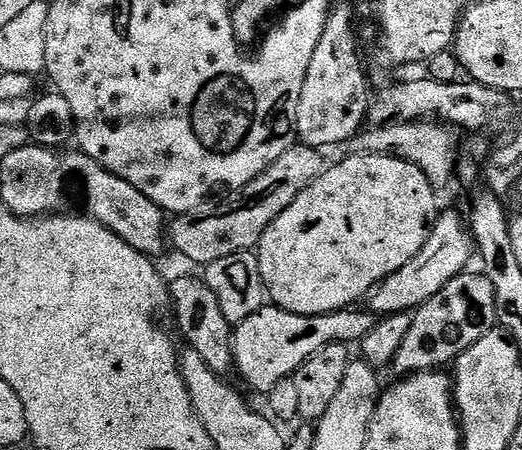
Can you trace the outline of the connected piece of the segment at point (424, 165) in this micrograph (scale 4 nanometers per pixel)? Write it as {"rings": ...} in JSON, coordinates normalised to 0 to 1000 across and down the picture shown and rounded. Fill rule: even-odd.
{"rings":[[[837,271],[743,276],[734,284],[709,282],[682,304],[682,336],[709,347],[755,347],[766,356],[787,360],[818,387],[831,420],[847,422],[845,418],[858,413],[860,398],[864,402],[870,398],[879,353],[875,311],[858,291],[866,293],[858,282]]]}

